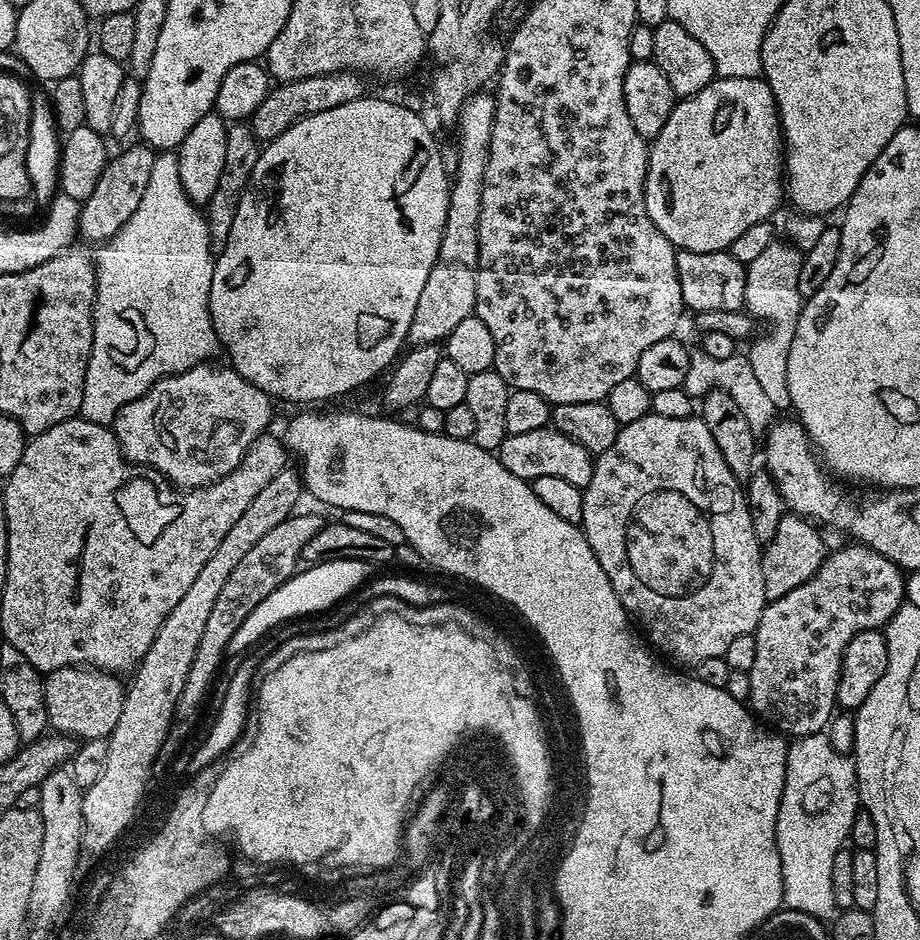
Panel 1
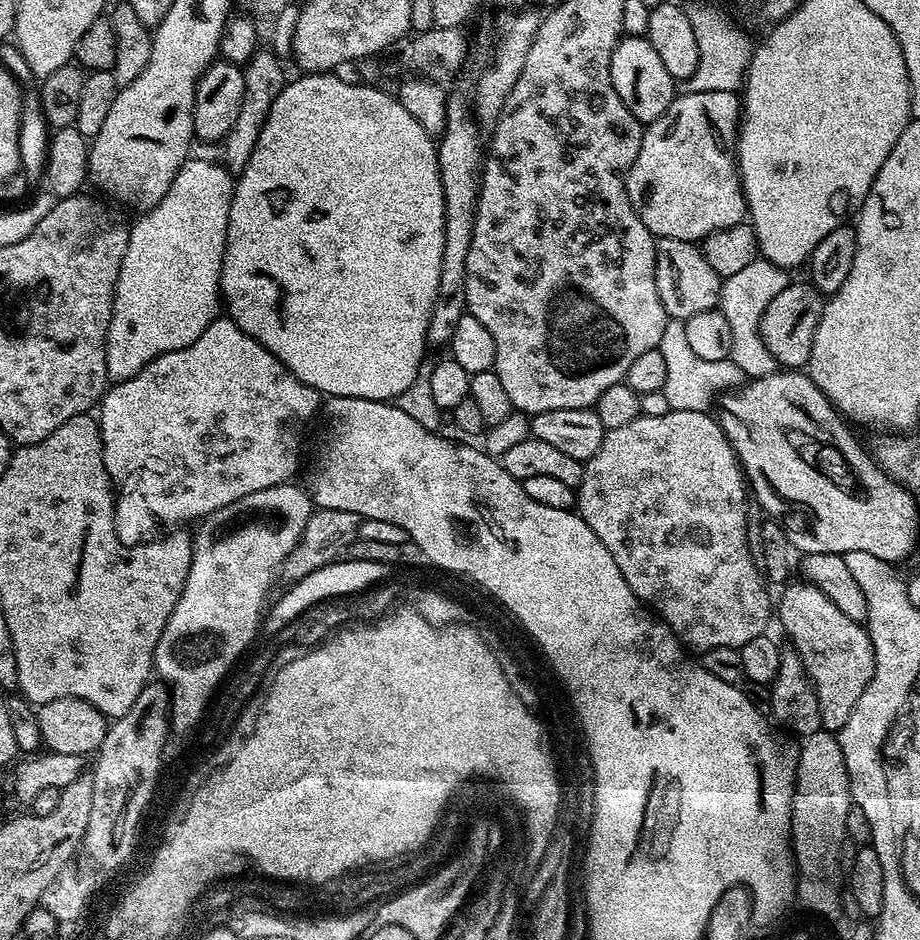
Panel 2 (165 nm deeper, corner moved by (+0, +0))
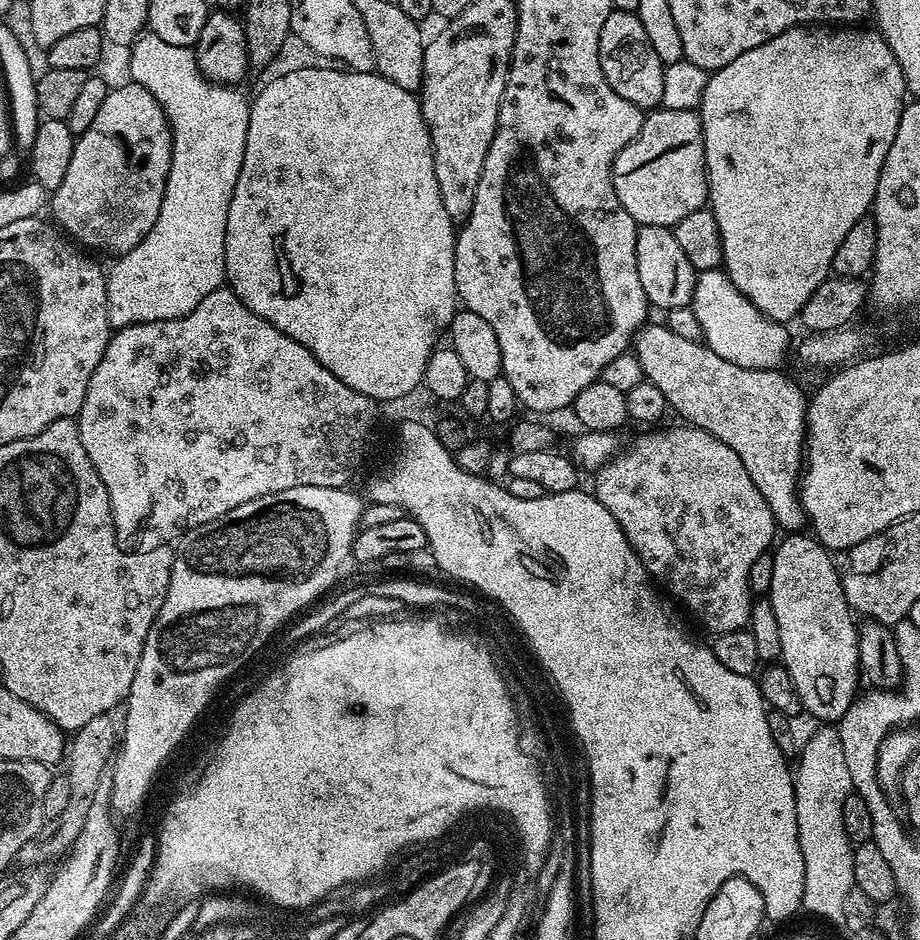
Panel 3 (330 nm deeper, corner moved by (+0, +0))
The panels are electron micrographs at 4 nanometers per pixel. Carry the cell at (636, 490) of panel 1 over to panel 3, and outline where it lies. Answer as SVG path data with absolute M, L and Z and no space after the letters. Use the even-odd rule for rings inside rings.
M683 427L645 431L648 433L638 437L625 452L617 451L595 473L594 495L614 514L649 577L661 589L669 588L700 619L702 627L709 628L712 634L748 628L754 601L748 587L750 566L773 547L778 525L770 506L766 506L766 498L750 482L742 458L714 434Z

